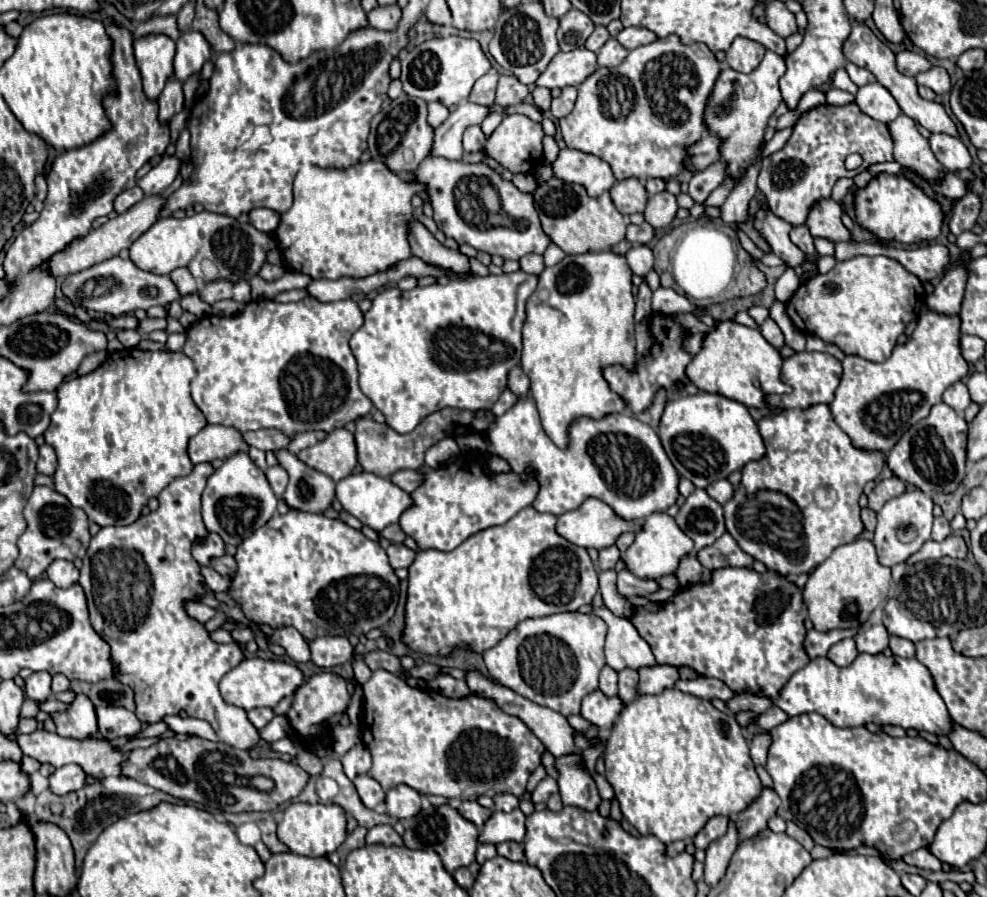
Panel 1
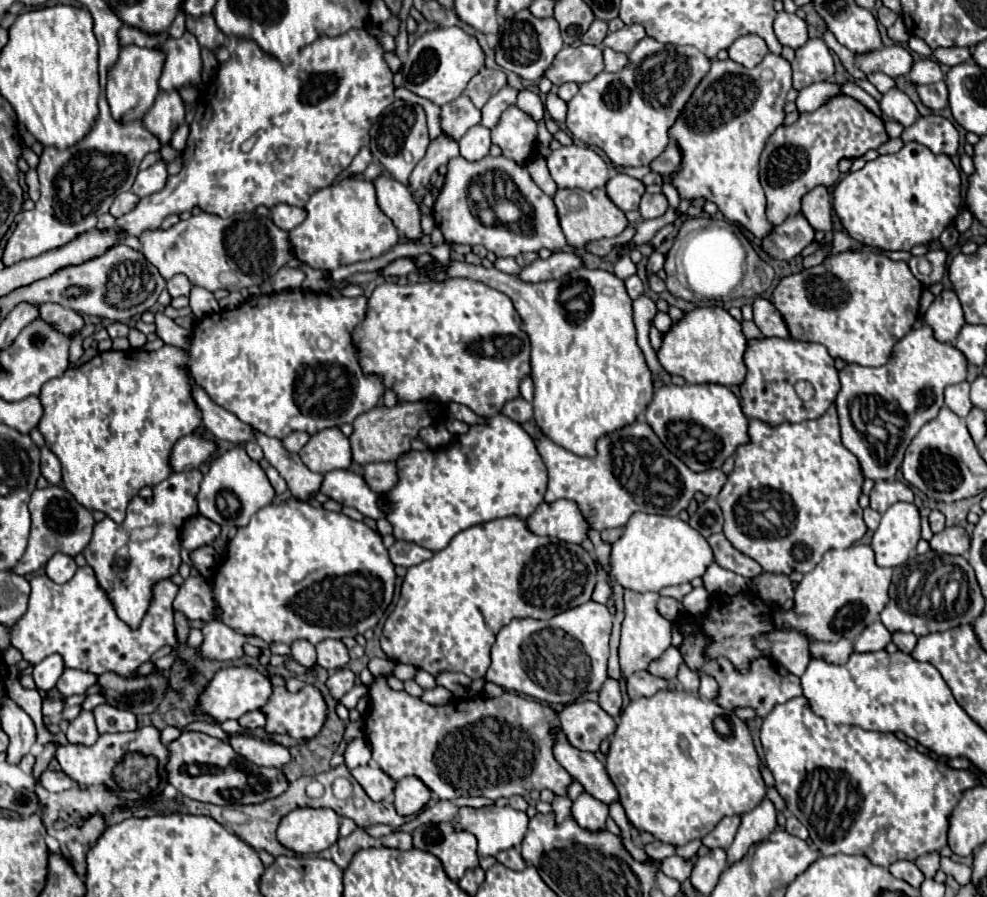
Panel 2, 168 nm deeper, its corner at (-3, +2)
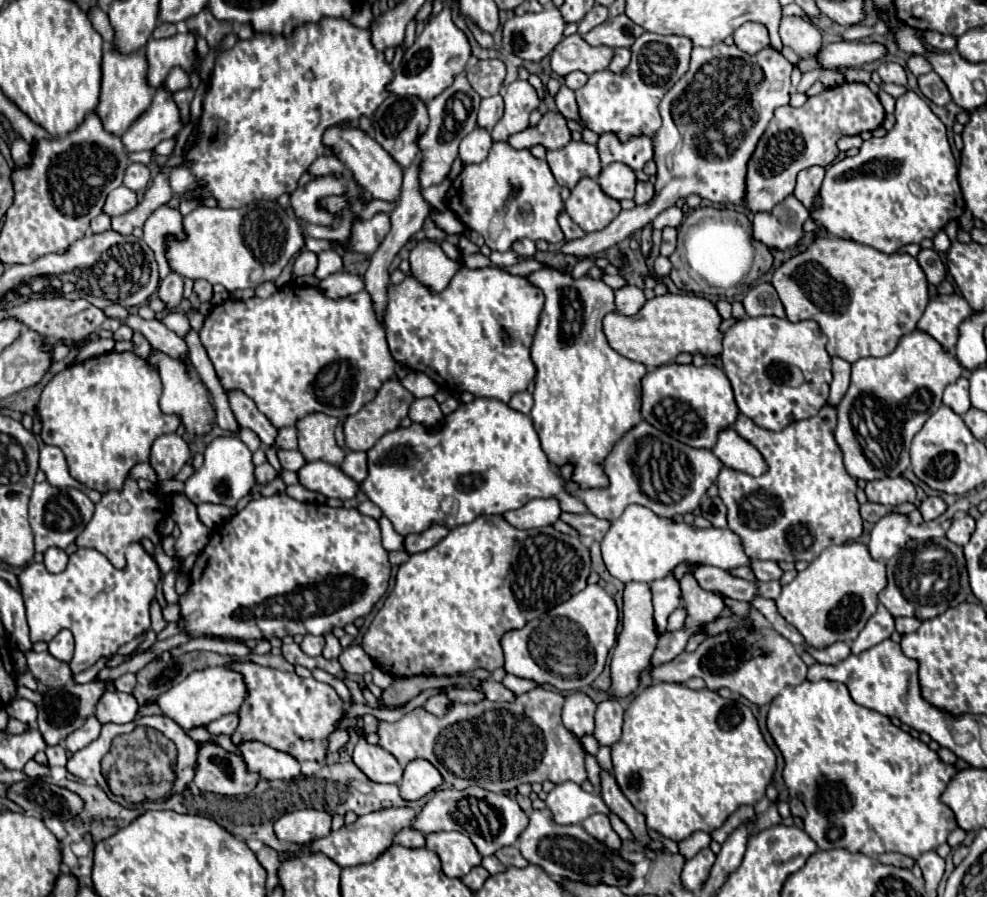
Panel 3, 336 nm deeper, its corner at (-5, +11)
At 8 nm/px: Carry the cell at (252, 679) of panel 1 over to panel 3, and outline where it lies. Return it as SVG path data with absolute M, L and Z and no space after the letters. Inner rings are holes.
M208 667L190 673L182 683L166 691L158 699L158 705L164 711L164 715L174 719L182 729L192 729L192 727L206 727L210 721L238 711L240 705L244 703L244 697L248 697L248 687L244 685L242 673L228 667Z

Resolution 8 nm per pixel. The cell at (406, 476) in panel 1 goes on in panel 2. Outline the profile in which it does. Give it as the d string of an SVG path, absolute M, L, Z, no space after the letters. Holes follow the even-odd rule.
M394 462L366 464L362 478L374 492L386 492L390 486L394 486Z

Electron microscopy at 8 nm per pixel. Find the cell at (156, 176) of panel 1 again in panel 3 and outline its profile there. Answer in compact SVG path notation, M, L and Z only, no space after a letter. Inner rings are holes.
M130 163L130 167L126 169L124 185L130 187L132 191L142 191L146 189L148 181L150 181L150 169L142 163Z

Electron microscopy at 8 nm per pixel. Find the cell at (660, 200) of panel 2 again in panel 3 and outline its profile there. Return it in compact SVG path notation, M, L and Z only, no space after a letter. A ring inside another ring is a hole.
M638 181L638 185L636 185L636 195L634 195L636 205L648 203L648 201L652 201L652 197L654 197L654 185L652 185L650 181L648 181L648 183Z

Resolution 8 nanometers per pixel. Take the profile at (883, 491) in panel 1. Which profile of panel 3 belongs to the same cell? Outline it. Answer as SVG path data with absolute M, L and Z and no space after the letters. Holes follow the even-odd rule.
M886 477L880 481L868 481L866 497L872 503L882 503L886 507L896 507L906 501L914 501L916 489L906 477Z

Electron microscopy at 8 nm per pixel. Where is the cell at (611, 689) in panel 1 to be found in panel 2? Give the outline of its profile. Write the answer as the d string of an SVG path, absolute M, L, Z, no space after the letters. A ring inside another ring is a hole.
M608 678L604 682L604 686L600 688L600 700L598 700L600 708L610 714L614 720L618 720L620 716L620 706L622 706L622 694L620 694L620 688L618 688L618 680L612 680Z

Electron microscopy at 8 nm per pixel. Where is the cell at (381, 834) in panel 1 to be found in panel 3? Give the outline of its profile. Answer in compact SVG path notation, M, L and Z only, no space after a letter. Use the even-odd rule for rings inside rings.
M406 827L402 829L400 833L396 833L394 837L394 843L400 843L404 847L424 847L424 835L418 831L418 829L412 829L412 827Z

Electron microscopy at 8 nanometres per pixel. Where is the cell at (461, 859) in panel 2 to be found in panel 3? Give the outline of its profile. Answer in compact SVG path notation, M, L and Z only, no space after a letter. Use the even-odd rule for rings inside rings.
M440 831L426 835L426 847L438 853L442 871L448 877L464 877L472 867L480 865L482 855L468 835L460 831Z

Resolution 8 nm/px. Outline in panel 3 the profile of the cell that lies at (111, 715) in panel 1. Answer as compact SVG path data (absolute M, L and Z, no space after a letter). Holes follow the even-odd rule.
M106 691L96 705L96 717L100 723L130 723L136 717L136 711L136 699L120 691Z

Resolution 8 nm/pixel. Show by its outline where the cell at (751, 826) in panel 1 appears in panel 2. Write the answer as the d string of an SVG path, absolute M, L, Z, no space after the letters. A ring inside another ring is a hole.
M764 798L752 812L742 816L742 824L736 832L736 838L726 850L728 864L742 860L746 850L754 842L760 842L762 838L766 838L766 834L770 834L774 828L776 828L776 808L768 798Z

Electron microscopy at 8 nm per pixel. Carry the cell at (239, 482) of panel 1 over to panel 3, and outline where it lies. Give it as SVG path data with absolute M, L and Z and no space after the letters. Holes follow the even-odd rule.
M216 437L204 453L204 465L186 481L184 495L192 503L216 503L226 507L236 507L236 503L246 497L256 485L252 451L242 443L240 437Z

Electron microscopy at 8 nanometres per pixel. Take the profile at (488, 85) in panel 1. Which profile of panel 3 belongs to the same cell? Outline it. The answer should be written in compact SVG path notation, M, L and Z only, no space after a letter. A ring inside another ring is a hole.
M486 59L478 61L474 67L466 71L468 81L472 89L480 97L492 97L500 91L504 75L506 75L506 65L500 59Z

